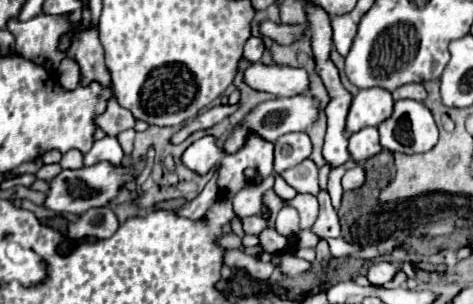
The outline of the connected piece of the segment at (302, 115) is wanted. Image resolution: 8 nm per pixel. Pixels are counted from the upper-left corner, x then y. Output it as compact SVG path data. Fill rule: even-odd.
M298 94L298 96L290 96L290 98L274 98L274 100L266 100L262 104L258 104L256 108L252 108L238 124L234 124L224 140L224 152L226 154L234 154L238 152L246 140L248 134L256 134L266 142L276 142L280 136L288 134L288 132L306 132L316 120L318 120L318 112L320 112L320 104L310 96L310 94Z

